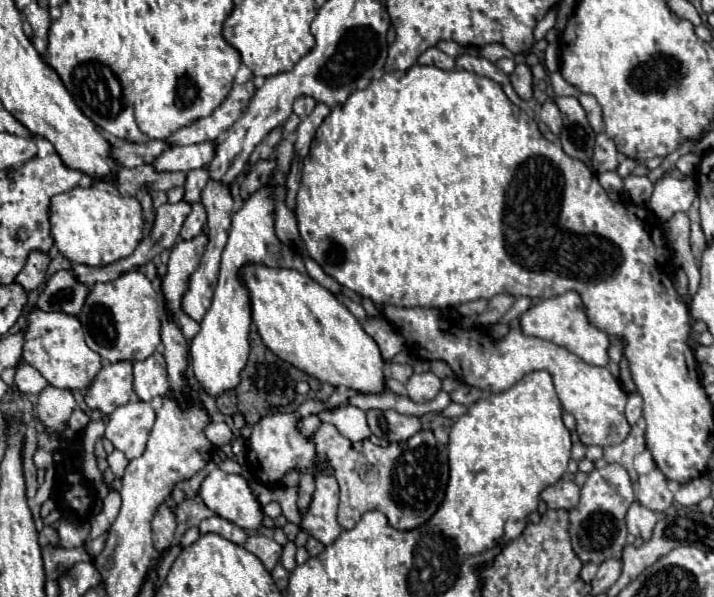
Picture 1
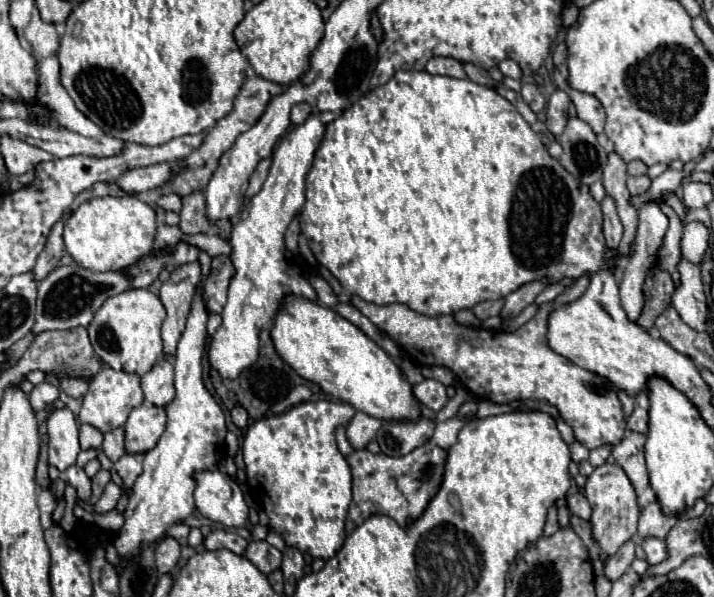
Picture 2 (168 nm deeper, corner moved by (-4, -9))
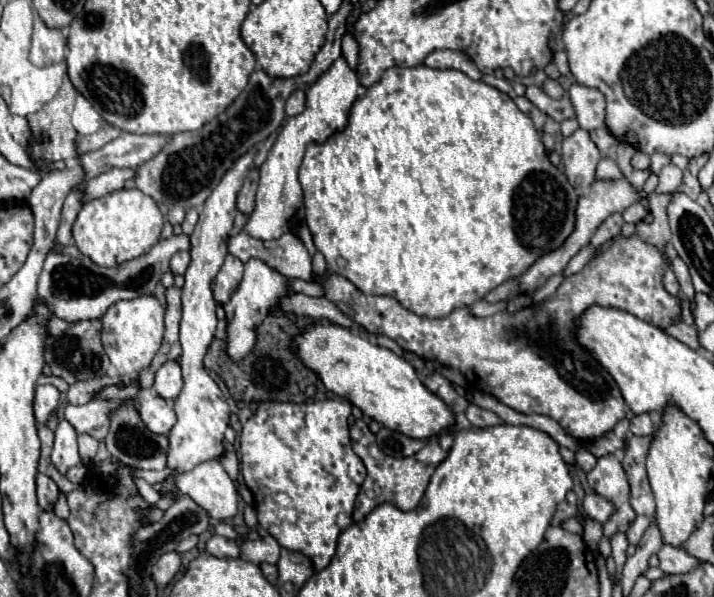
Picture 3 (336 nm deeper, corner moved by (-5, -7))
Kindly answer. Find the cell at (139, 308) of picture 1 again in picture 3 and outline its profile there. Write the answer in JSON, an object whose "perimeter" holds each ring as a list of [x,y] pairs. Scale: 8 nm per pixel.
{"perimeter":[[[140,295],[136,299],[114,303],[102,317],[102,345],[104,353],[110,357],[112,365],[122,377],[134,377],[146,369],[156,351],[160,349],[164,335],[164,307],[154,295]]]}

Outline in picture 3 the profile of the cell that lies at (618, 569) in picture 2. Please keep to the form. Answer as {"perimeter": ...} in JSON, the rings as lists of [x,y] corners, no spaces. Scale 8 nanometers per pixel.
{"perimeter":[[[638,515],[636,521],[630,525],[630,529],[626,531],[626,537],[628,537],[628,543],[638,543],[642,533],[646,531],[646,525],[650,525],[650,521],[654,521],[652,517],[646,517],[646,515]]]}

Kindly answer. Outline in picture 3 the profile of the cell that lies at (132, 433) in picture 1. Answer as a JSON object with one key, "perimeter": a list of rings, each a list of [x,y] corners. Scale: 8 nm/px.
{"perimeter":[[[146,395],[140,405],[138,405],[138,413],[140,413],[140,419],[142,423],[146,425],[146,429],[150,433],[162,433],[166,435],[174,421],[176,421],[176,413],[172,409],[172,405],[168,401],[164,401],[162,397],[158,395]]]}

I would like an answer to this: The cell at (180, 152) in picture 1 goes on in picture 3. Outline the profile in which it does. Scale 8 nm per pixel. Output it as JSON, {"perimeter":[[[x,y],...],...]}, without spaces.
{"perimeter":[[[110,169],[94,179],[90,179],[86,183],[86,201],[96,199],[96,197],[104,197],[112,191],[120,191],[124,187],[128,187],[128,181],[134,181],[136,171],[134,169]]]}

